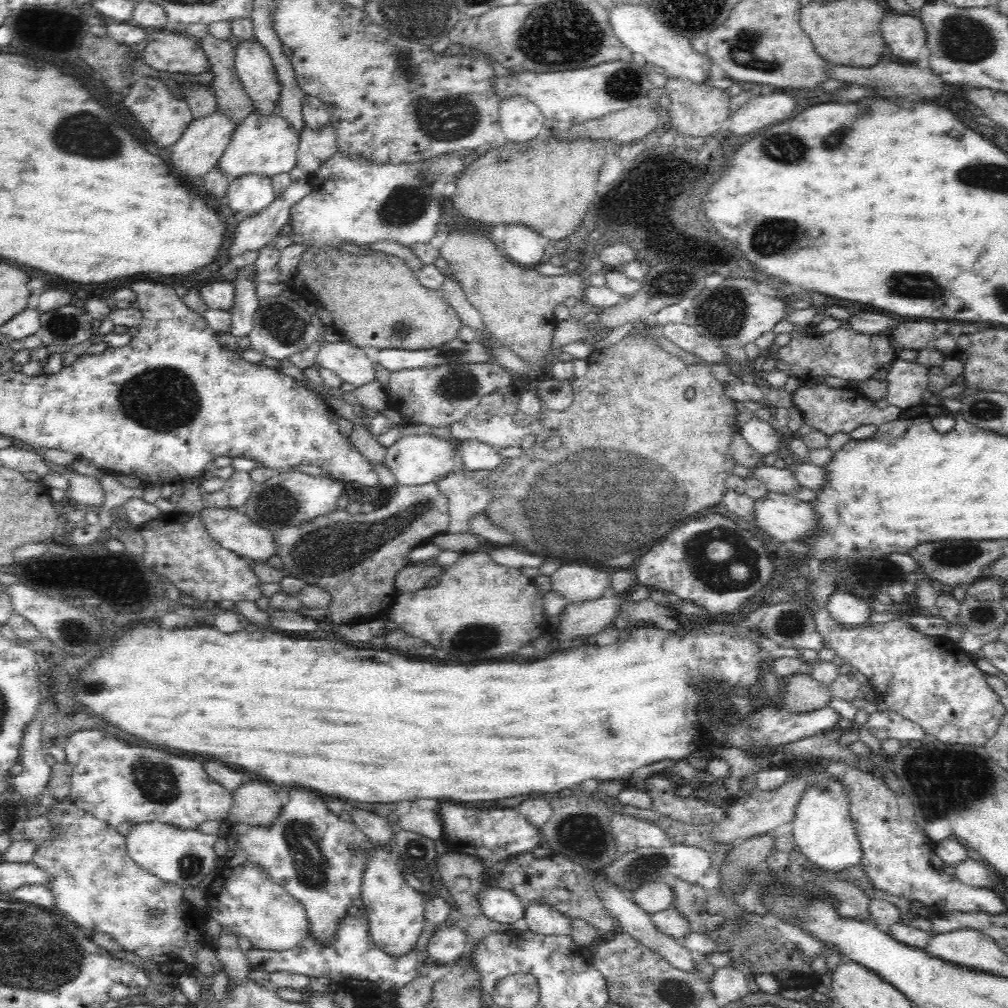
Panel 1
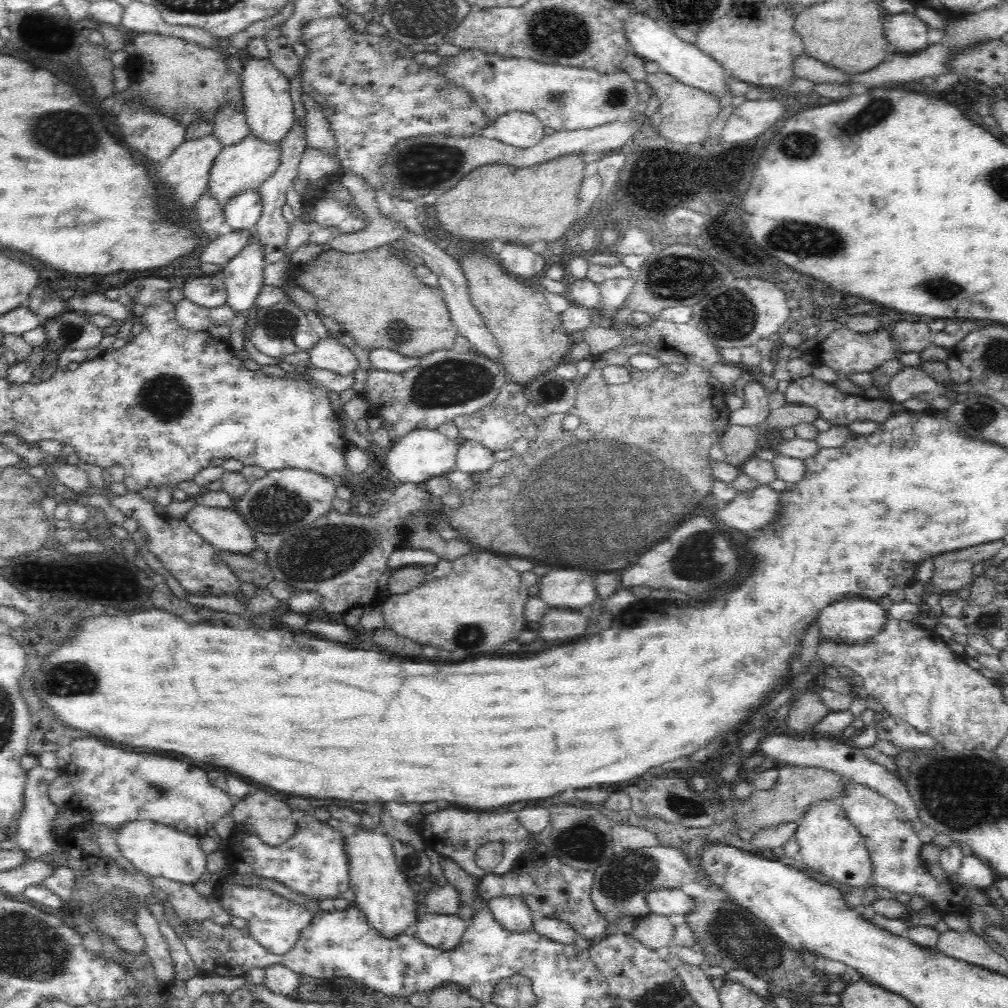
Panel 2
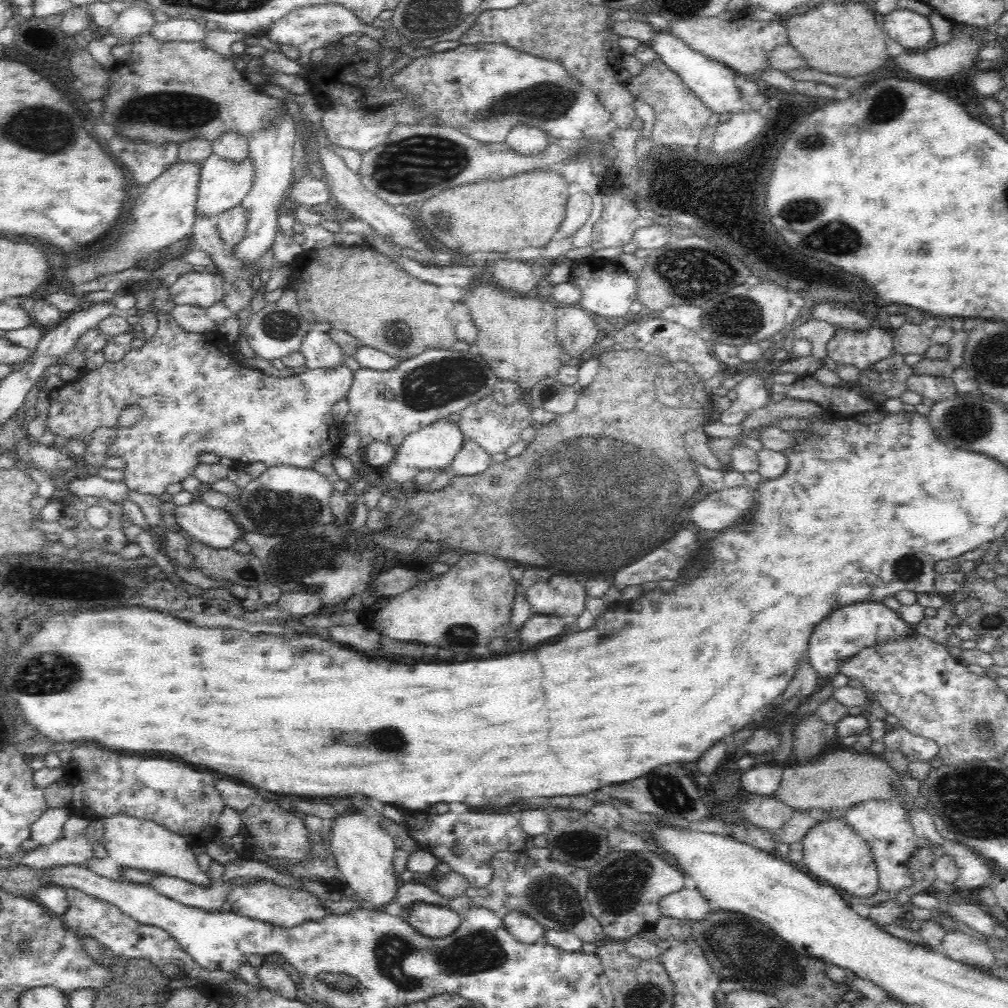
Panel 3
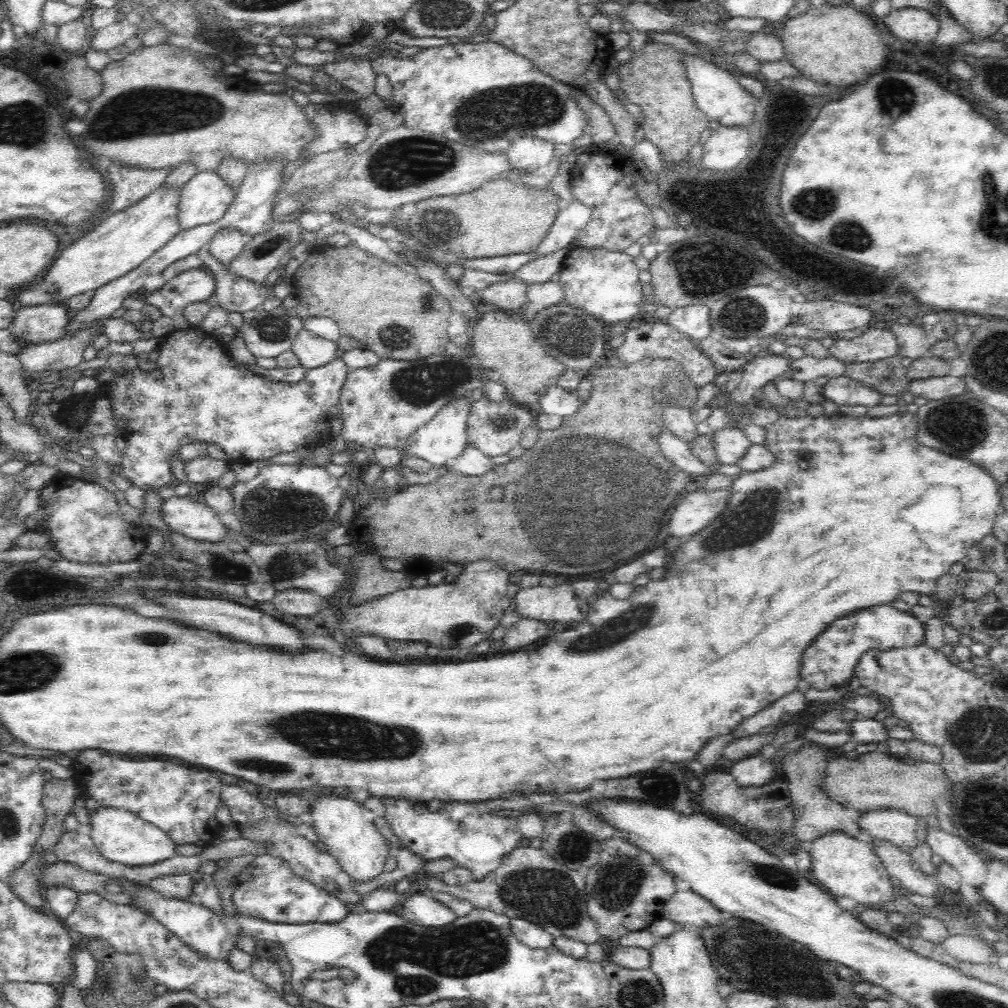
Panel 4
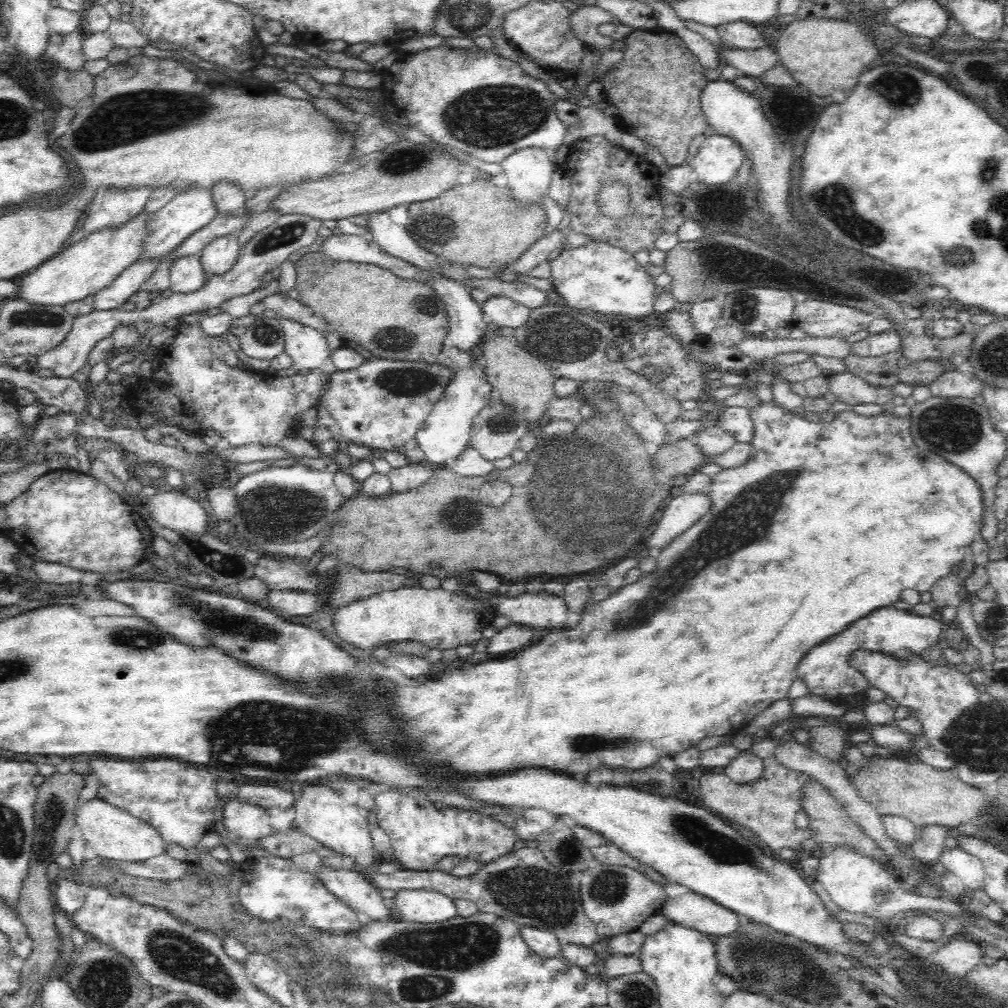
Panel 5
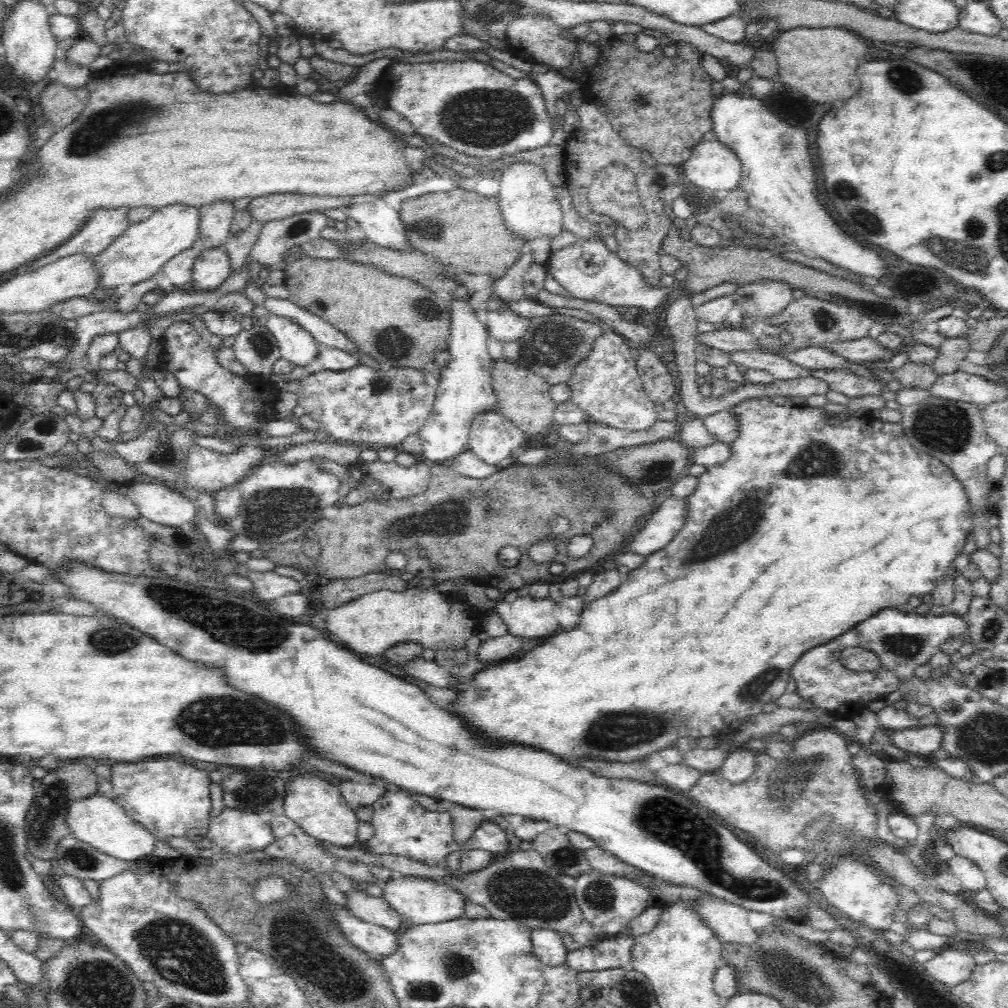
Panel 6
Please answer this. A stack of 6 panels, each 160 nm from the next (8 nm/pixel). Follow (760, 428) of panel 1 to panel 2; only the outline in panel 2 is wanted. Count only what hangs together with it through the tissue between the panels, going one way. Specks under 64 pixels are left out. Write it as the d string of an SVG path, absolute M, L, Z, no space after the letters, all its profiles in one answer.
M748 382L744 386L742 406L730 412L730 425L756 426L767 423L772 412L768 406L766 389L758 382Z

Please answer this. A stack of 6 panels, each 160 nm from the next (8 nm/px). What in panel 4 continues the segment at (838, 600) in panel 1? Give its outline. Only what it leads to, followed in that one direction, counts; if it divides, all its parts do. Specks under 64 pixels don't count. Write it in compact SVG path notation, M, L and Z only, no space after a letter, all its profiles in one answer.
M891 604L873 606L835 620L819 637L816 637L804 651L800 678L808 687L819 691L837 688L855 676L857 662L867 650L898 650L920 646L924 642L925 624L914 614L902 612Z

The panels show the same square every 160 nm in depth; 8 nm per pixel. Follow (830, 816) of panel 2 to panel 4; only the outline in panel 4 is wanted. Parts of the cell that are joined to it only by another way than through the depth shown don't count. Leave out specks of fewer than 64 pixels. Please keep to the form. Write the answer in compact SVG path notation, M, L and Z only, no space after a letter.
M833 832L813 840L810 845L809 853L813 864L811 872L832 898L846 896L858 904L876 909L898 897L900 892L866 838L857 839L843 832Z

